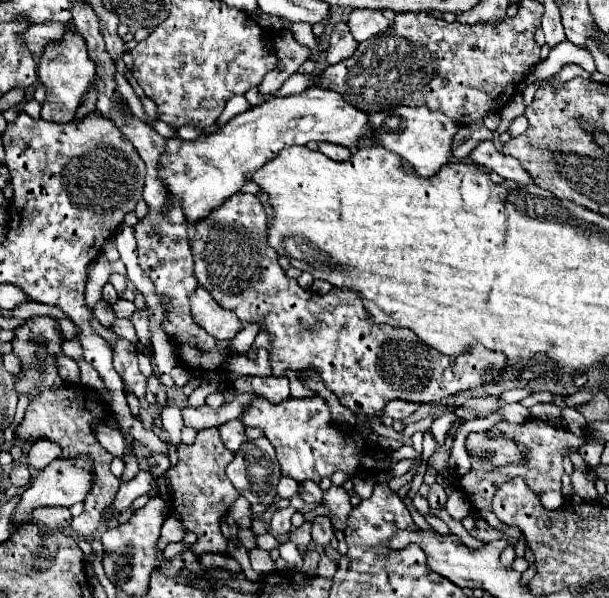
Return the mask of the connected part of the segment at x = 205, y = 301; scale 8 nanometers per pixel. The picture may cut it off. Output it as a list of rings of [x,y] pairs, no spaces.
[[[203,287],[191,295],[191,311],[193,319],[215,339],[233,339],[243,323],[231,311],[225,311]]]

